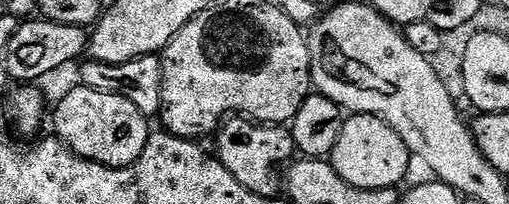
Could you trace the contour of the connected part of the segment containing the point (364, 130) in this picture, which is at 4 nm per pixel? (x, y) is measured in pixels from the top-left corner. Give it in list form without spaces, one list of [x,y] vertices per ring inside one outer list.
[[[351,114],[344,121],[341,136],[329,155],[332,168],[353,188],[395,188],[407,174],[413,163],[411,149],[401,140],[401,136],[385,120],[371,114]]]

